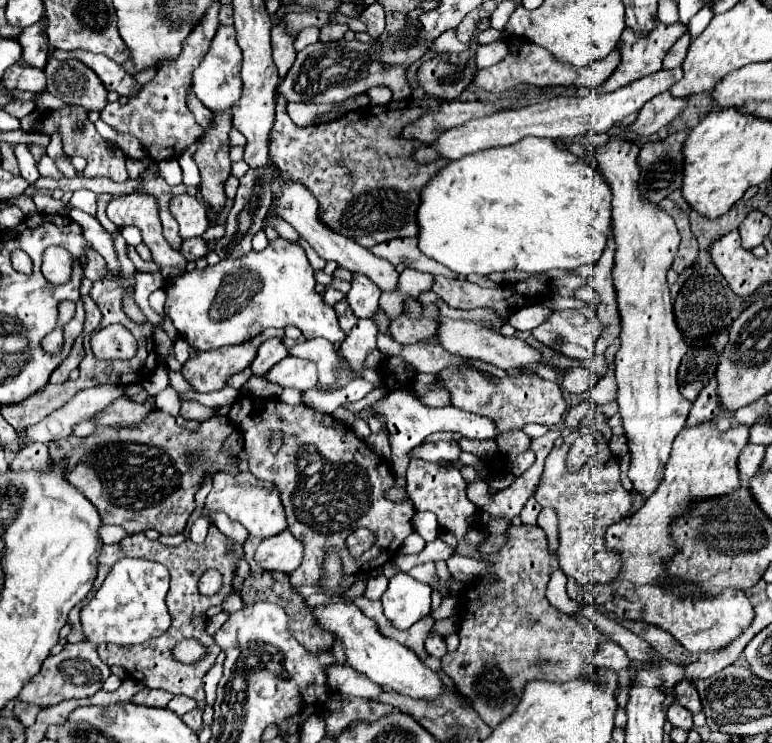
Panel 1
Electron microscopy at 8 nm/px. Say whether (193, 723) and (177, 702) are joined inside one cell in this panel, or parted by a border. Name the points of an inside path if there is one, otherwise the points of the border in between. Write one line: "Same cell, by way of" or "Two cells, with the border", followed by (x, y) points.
Two cells, with the border (182, 718), (186, 713), (189, 713), (190, 711), (192, 711), (192, 709), (196, 709), (196, 707), (198, 707)

